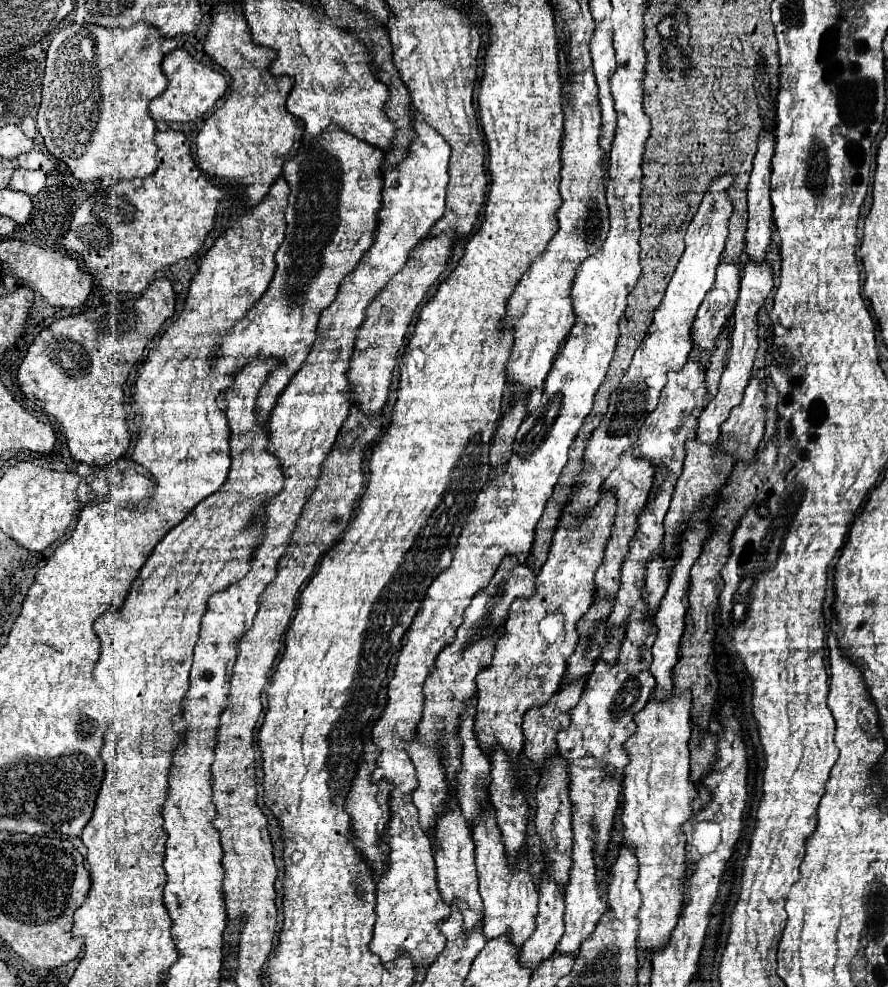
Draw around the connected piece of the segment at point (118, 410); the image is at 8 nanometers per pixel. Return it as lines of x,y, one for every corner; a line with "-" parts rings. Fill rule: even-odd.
156,279
146,291
142,291
142,295
130,297
122,305
102,305
90,313
62,317
34,337
24,361
20,363
18,385
30,401
54,415
64,427
68,449
74,461
108,465
128,451
130,431
124,411
124,383
132,365
144,357
164,321
174,315
174,299
172,283
168,279

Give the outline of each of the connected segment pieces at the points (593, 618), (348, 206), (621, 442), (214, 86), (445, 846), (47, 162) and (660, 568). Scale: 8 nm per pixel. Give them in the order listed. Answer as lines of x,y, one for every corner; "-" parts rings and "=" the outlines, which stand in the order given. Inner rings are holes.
594,601
590,611
580,619
578,623
578,635
580,643
578,649
568,659
568,671
564,681
580,679
582,675
590,675
592,667
598,657
606,659
608,663
614,663
618,657
618,645
622,639
622,629
616,629
612,633
610,643
606,645
606,625
604,617
608,617
612,611
610,601
=
330,127
320,139
306,143
300,147
298,155
284,163
284,177
290,185
290,197
286,207
286,239
276,253
276,273
268,287
268,291
256,301
244,319
236,321
234,327
222,337
222,345
218,351
218,359
214,361
214,373
218,375
236,375
244,365
256,359
278,359
284,367
272,371
258,395
258,413
268,417
276,405
278,395
290,381
290,377
300,369
312,343
316,341
316,325
320,313
336,299
336,291
346,275
350,275
360,263
364,251
370,249
376,229
376,213
382,203
382,171
384,169
384,153
376,147
362,143
350,133
340,131
338,127
=
724,175
710,183
710,189
706,191
698,213
694,215
692,223
688,225
686,231
686,251
682,253
676,271
668,283
668,289
662,297
662,303
658,305
654,313
654,321
650,329
646,331
644,341
634,353
634,359
624,373
620,385
614,389
610,397
610,405
606,415
602,417
600,425
594,429
590,443
584,453
584,465
586,471
582,471
576,477
576,483
580,489
572,495
570,511
572,513
584,513
588,511
596,501
600,487
604,479
612,473
616,467
618,457
622,455
624,449
628,449
634,441
636,435
646,419
646,415
656,409
660,391
666,383
666,373
668,371
680,371
686,363
688,353
692,351
692,323
696,319
696,311
704,299
704,295
712,289
714,285
714,275
716,267
720,265
720,255
724,251
724,241
728,235
728,219
732,215
732,205
726,197
726,189
734,183
730,175
=
174,49
168,53
162,61
162,71
168,77
168,87
162,95
158,95
150,103
150,117
154,121
176,121
176,123
186,123
194,121
196,117
204,115
228,89
226,77
220,71
214,71
212,67
196,61
188,51
184,49
=
452,795
450,803
450,813
444,815
438,821
436,829
436,847
434,847
434,859
436,859
436,883
438,891
442,895
442,901
446,905
456,905
458,911
462,913
464,921
464,935
468,935
470,929
474,929
482,921
482,899
478,895
478,877
476,877
476,867
474,867
474,841
472,841
472,831
468,829
460,807
=
34,149
32,153
28,151
26,155
20,155
18,159
26,159
26,161
20,161
20,167
26,167
26,169
40,169
40,171
44,171
46,175
56,169
56,161
58,161
54,155
42,153
42,151
38,151
38,149
=
658,555
656,559
650,561
648,573
646,573
646,599
650,603
650,611
656,611
660,605
660,599
666,593
668,587
668,577
666,577
666,567
664,567
664,555

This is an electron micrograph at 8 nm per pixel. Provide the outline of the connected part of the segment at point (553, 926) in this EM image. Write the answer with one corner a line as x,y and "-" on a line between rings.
542,875
540,881
540,901
538,901
538,915
536,915
536,931
520,949
520,965
536,971
538,965
554,953
558,939
564,933
564,899
560,895
558,885

